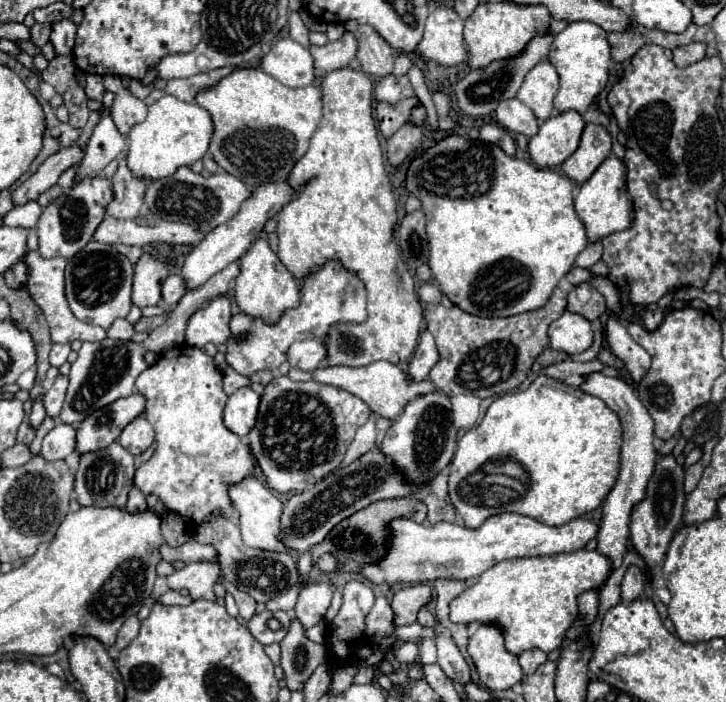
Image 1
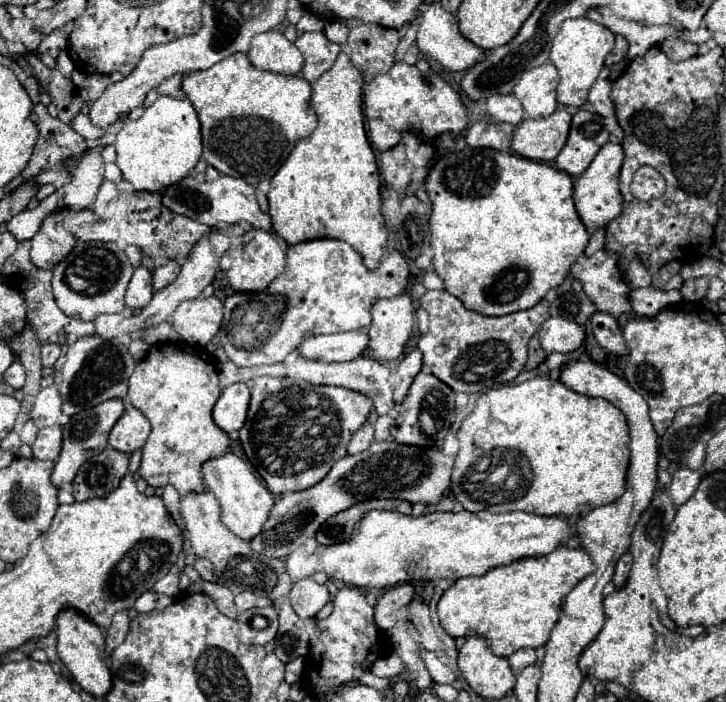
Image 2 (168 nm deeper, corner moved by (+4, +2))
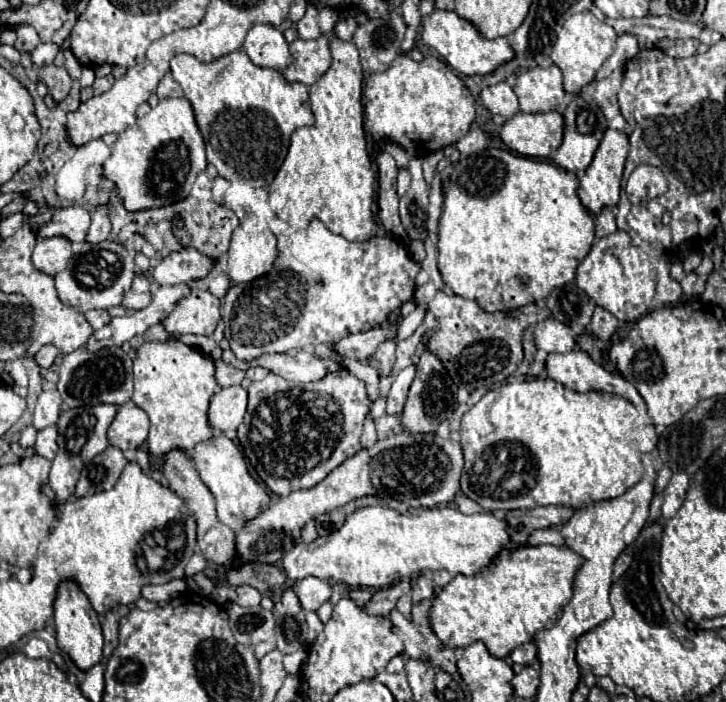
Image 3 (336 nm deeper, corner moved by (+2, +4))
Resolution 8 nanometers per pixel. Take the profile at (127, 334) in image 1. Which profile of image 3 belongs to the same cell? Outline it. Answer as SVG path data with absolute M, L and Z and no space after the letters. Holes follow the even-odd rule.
M90 310L90 312L86 312L86 318L88 318L88 322L98 330L98 328L102 328L102 326L106 326L108 322L110 322L110 314L106 312L106 310Z

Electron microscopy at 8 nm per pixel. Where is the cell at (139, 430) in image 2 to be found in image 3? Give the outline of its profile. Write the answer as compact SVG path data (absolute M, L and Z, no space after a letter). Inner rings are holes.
M132 400L118 406L118 414L108 430L108 442L122 452L138 450L148 438L150 420L148 414L138 408Z

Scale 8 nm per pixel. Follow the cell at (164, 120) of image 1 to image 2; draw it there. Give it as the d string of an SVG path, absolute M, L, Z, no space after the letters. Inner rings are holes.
M160 94L158 100L144 108L138 120L126 120L116 134L116 164L136 190L158 192L162 186L174 184L188 174L194 174L194 166L202 156L202 124L196 108L188 98L174 98Z

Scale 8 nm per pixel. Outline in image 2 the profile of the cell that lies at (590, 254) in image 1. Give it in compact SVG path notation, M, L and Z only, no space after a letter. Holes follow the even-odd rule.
M598 228L596 232L592 232L592 236L590 236L590 242L588 242L588 246L586 246L584 254L586 254L586 256L592 256L594 252L602 250L602 248L604 248L604 240L606 240L604 228Z

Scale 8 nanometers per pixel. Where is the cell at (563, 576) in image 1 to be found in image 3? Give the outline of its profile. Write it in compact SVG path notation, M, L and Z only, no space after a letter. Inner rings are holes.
M520 546L506 548L502 554L482 572L474 576L454 576L432 602L430 622L438 638L450 648L464 648L476 640L482 640L488 652L496 658L508 658L510 652L526 642L534 642L538 632L551 628L559 616L562 606L570 602L574 578L584 564L584 558L570 548L558 546Z

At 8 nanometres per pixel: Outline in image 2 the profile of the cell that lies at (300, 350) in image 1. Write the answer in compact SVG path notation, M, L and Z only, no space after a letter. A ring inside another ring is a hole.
M366 330L354 332L336 332L324 336L308 336L298 352L302 358L318 360L318 362L346 362L354 360L364 352L368 344Z

